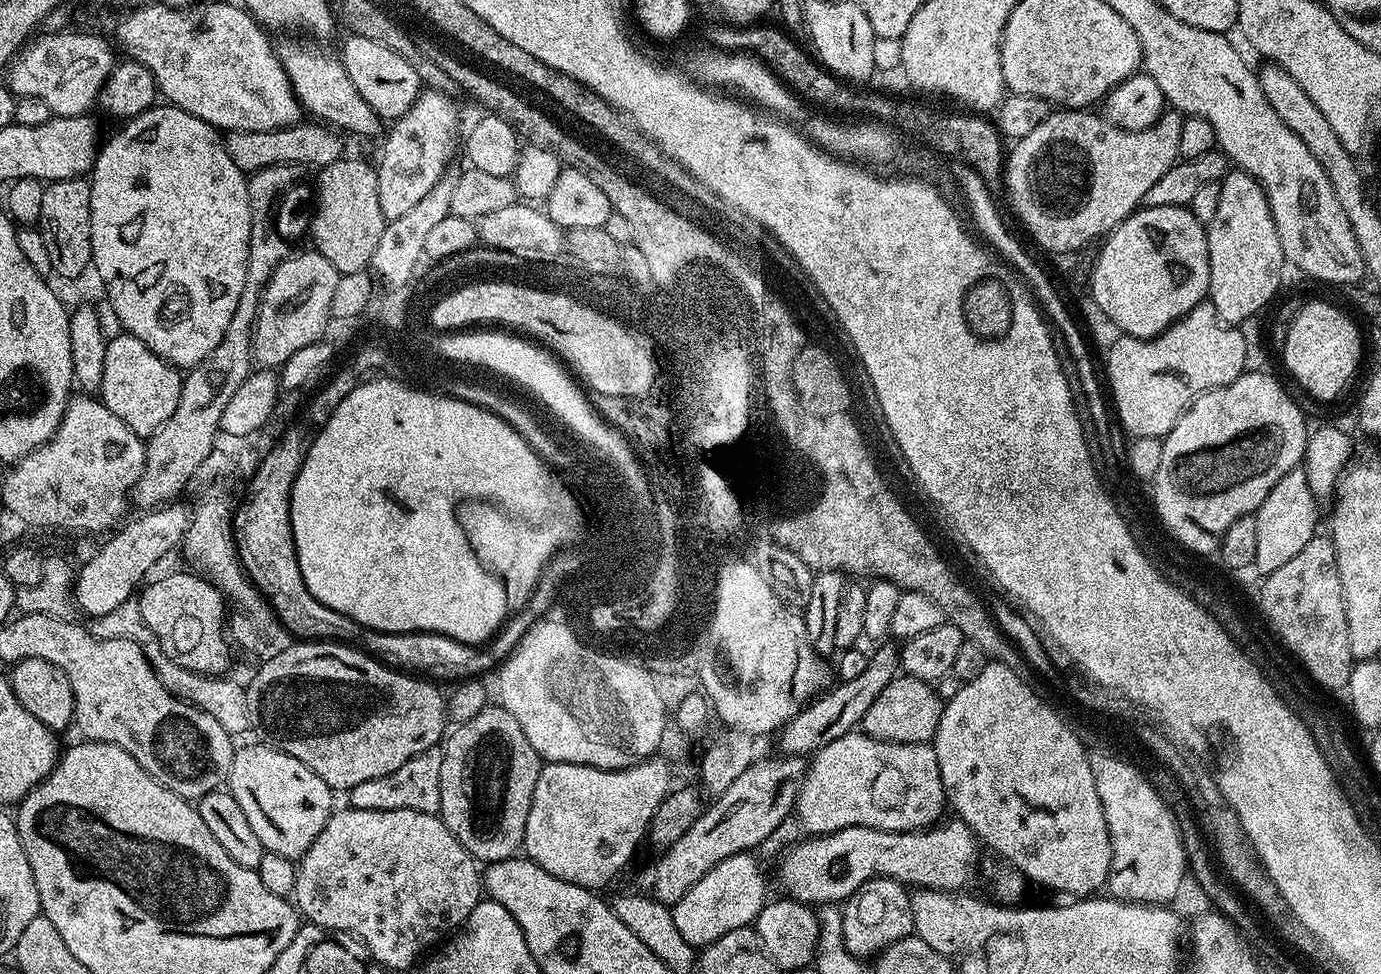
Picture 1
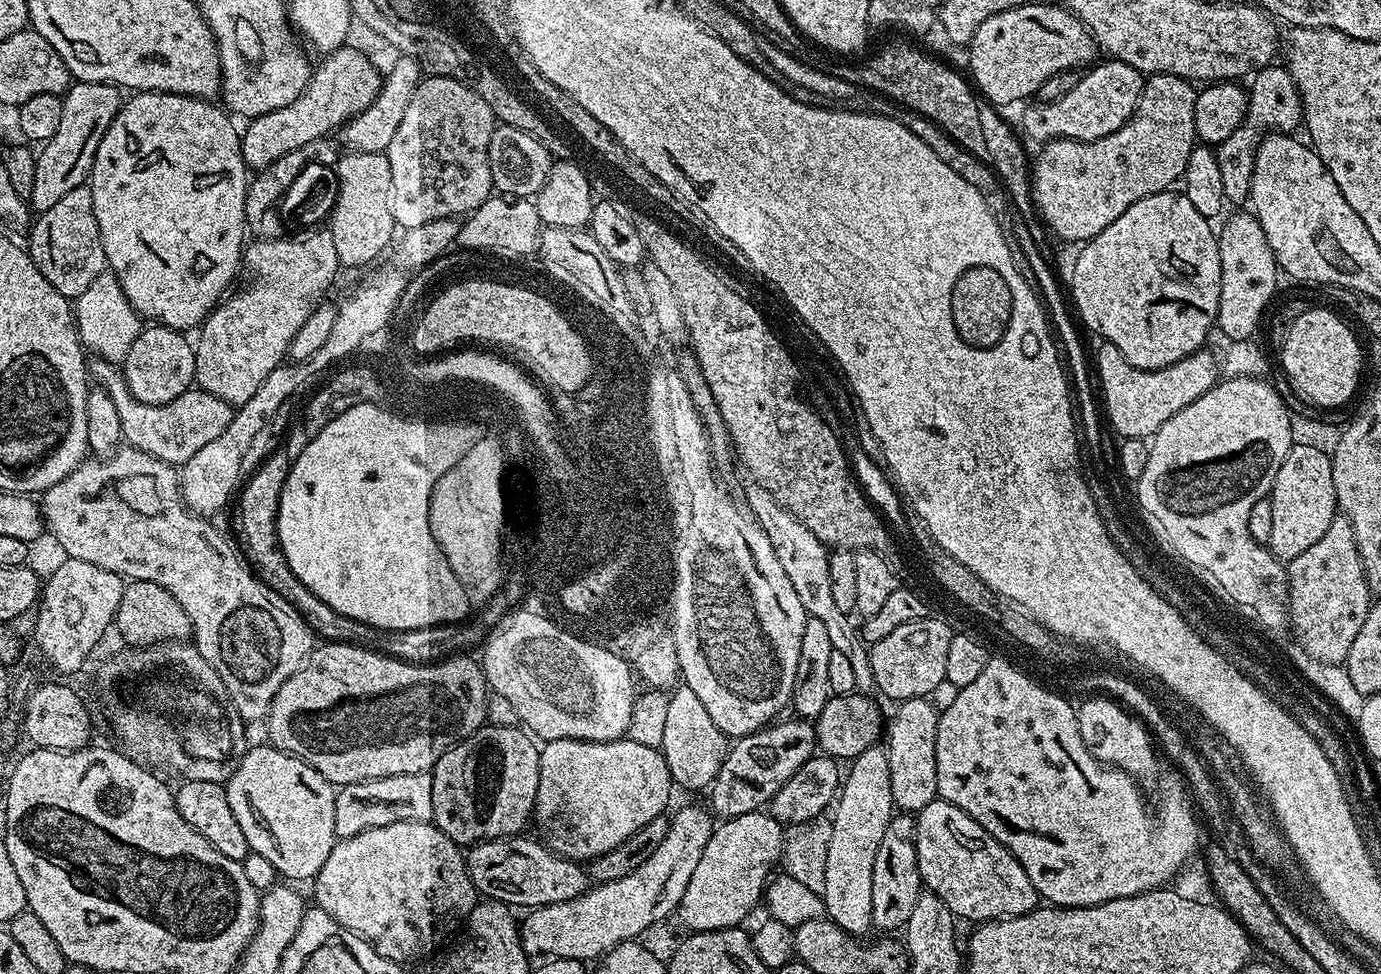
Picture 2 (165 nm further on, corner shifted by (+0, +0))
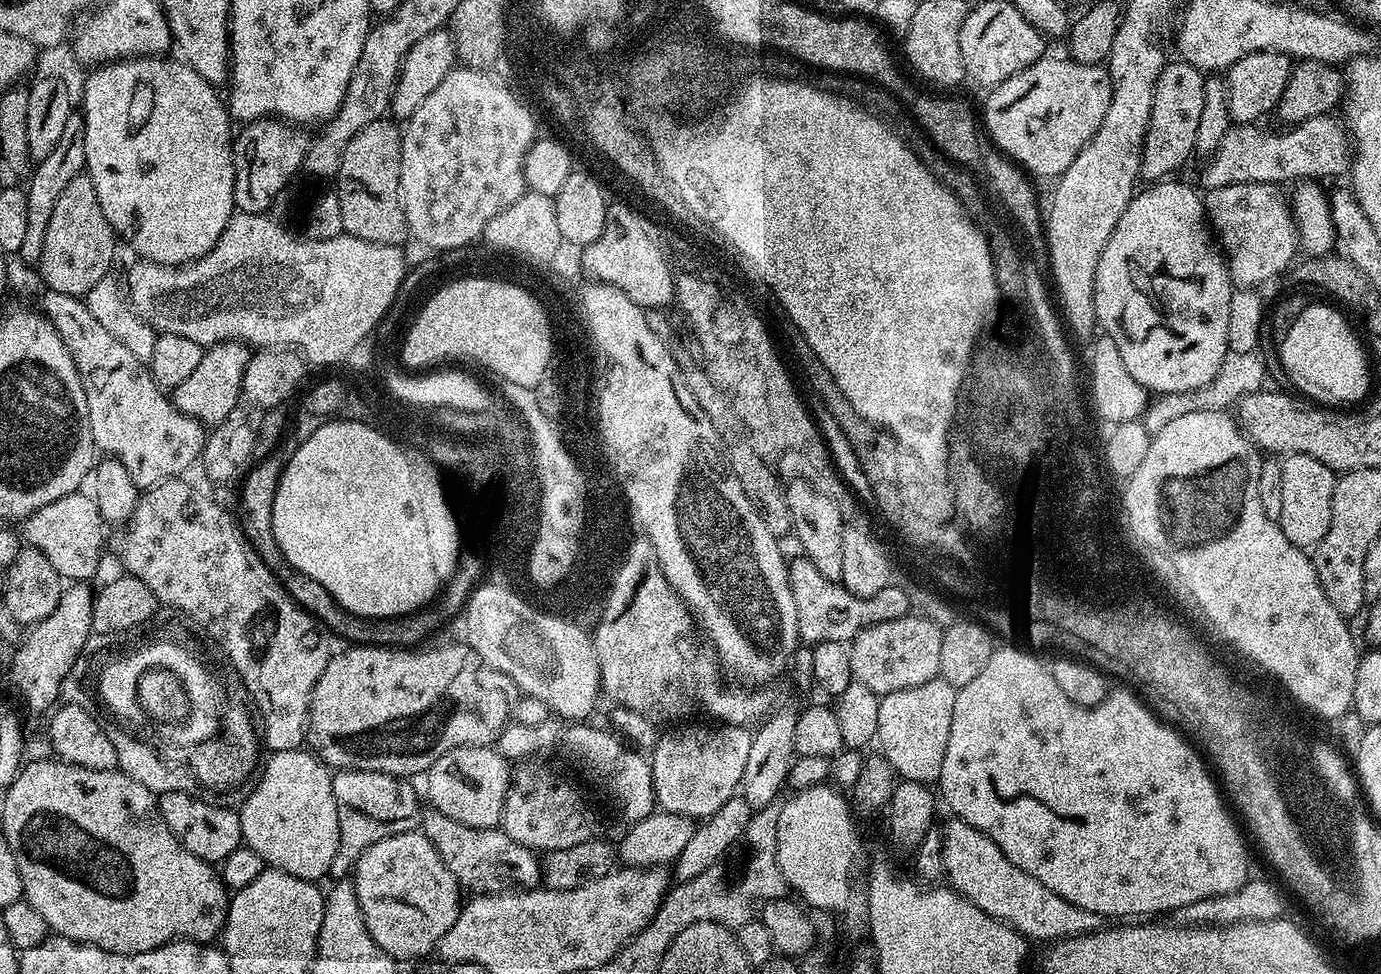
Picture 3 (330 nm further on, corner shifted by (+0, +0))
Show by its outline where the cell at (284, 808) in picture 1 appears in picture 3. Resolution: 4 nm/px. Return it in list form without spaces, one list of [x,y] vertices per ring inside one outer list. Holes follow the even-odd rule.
[[[295,748],[272,752],[269,757],[256,789],[245,798],[244,805],[238,808],[243,843],[253,848],[264,859],[265,865],[303,880],[320,882],[320,879],[328,876],[330,862],[334,862],[334,854],[338,850],[338,806],[334,802],[332,789],[333,773],[308,750]]]

